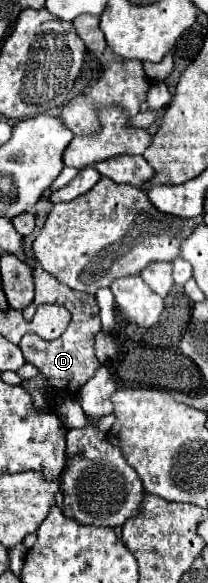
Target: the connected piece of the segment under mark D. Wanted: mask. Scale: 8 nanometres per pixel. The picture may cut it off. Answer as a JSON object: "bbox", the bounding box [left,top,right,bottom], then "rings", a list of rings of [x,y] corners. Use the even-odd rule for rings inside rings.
{"bbox":[20,266,100,408],"rings":[[[42,266],[34,268],[34,282],[36,282],[34,302],[22,310],[26,320],[32,320],[38,304],[46,304],[46,302],[60,304],[72,314],[72,320],[60,338],[48,342],[48,340],[42,340],[38,334],[26,334],[20,342],[20,350],[26,358],[26,362],[40,368],[40,376],[24,380],[22,386],[28,388],[28,392],[32,392],[36,406],[52,408],[54,404],[58,404],[60,398],[70,396],[70,394],[76,396],[76,392],[82,388],[82,384],[86,384],[86,380],[92,378],[94,372],[100,368],[100,362],[96,360],[96,354],[94,354],[94,336],[100,332],[100,316],[98,316],[100,308],[98,308],[96,296],[82,294],[82,292],[68,288],[56,276],[48,274]]]}

